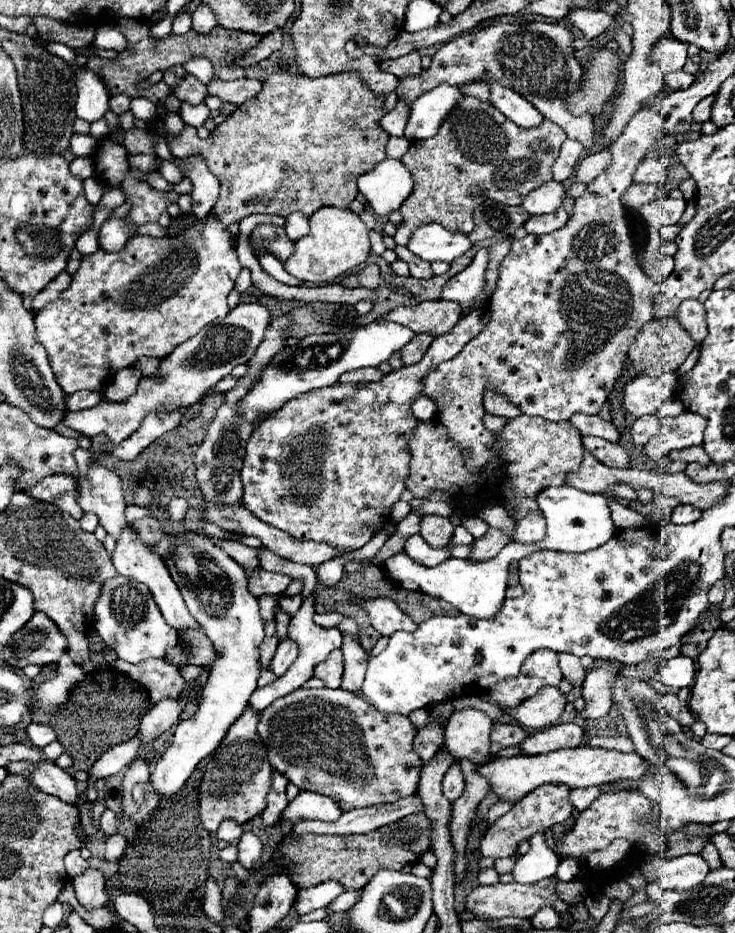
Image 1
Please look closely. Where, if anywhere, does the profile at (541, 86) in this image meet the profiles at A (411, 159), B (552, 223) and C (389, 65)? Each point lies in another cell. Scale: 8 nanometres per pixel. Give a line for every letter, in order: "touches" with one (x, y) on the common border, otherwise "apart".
A: touches (558, 125)
B: apart
C: touches (411, 74)

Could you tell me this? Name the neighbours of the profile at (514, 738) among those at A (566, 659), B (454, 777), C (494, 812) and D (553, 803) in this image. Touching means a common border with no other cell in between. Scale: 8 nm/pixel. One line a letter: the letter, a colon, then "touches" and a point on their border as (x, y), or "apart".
A: apart
B: apart
C: apart
D: apart

